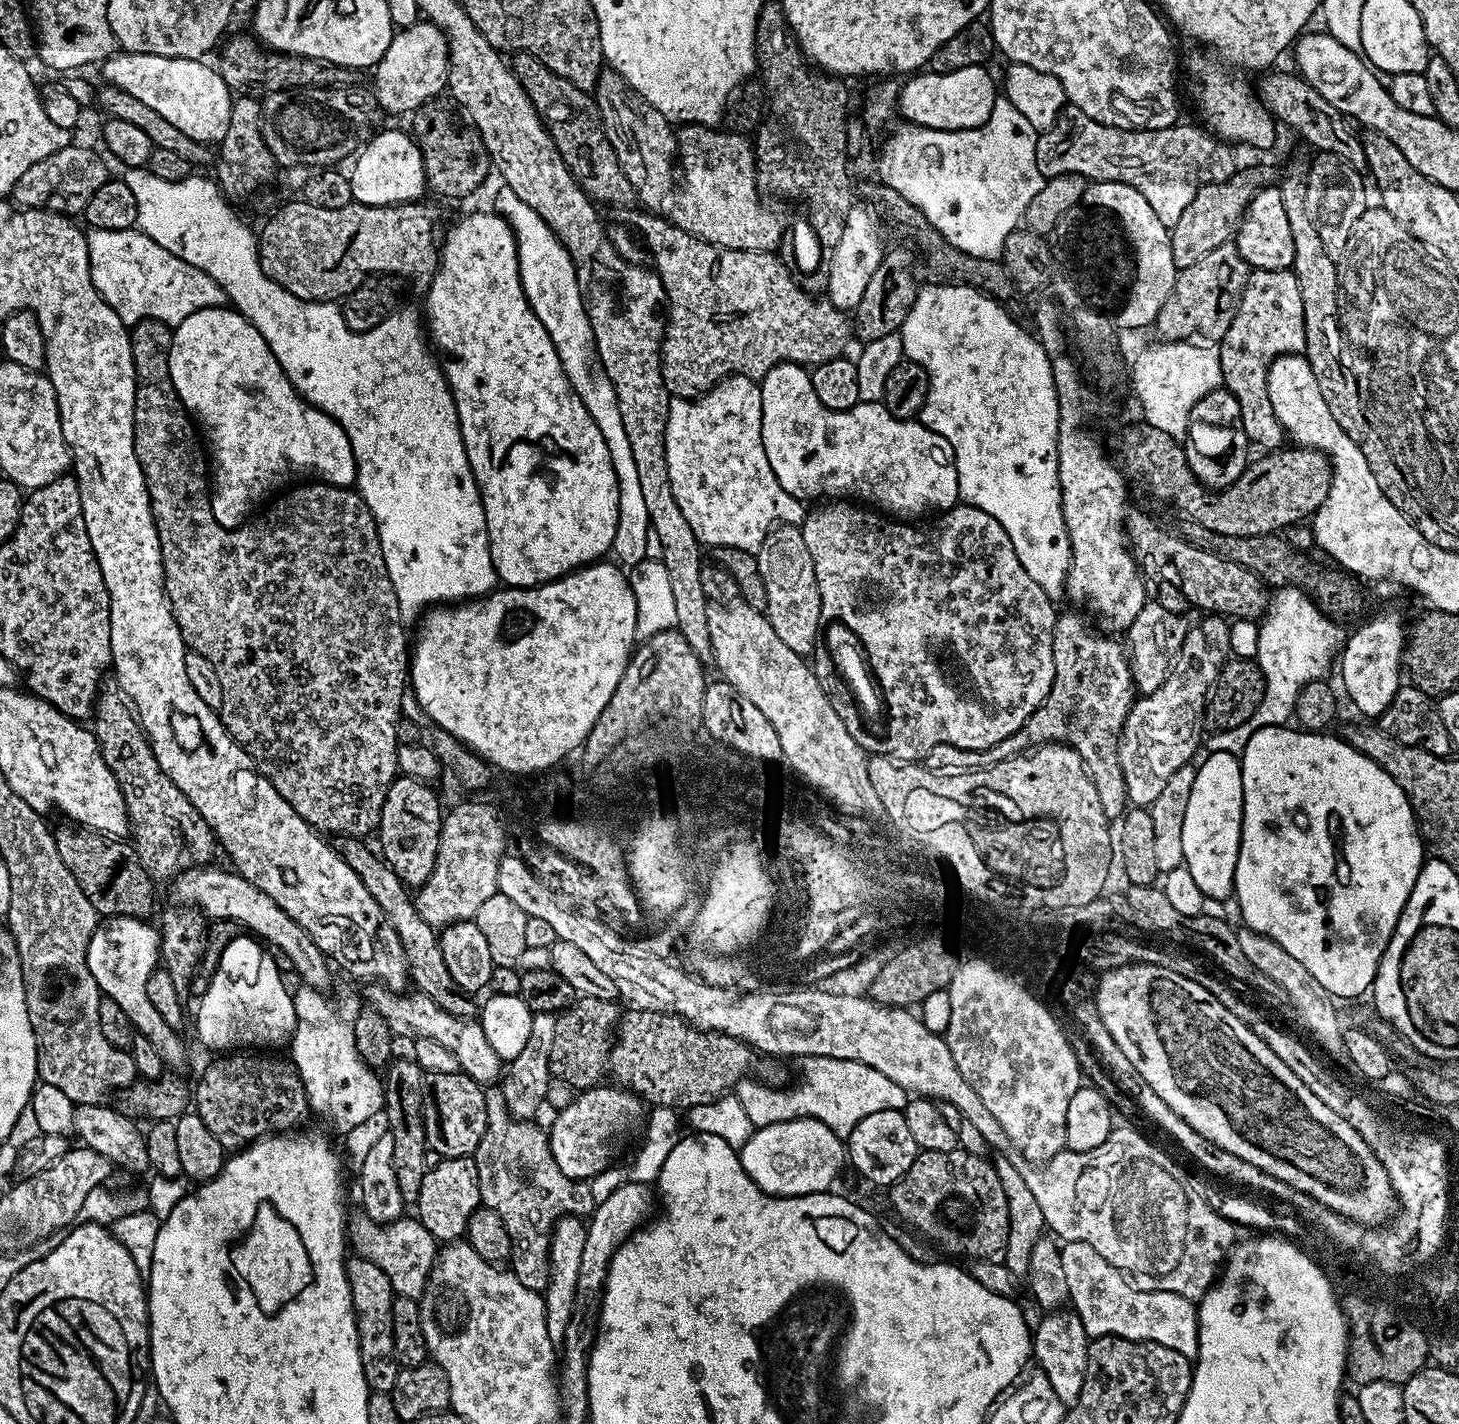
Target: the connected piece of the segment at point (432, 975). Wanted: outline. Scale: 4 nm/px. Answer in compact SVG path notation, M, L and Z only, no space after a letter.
M346 836L339 843L340 857L360 875L366 890L370 890L374 902L378 902L378 906L382 906L382 914L390 922L390 926L394 926L394 930L398 934L398 942L402 942L402 950L406 954L408 974L415 991L428 996L442 1010L452 1015L463 1018L475 1017L478 1012L478 1004L472 1001L475 999L465 992L462 986L454 980L453 975L450 974L449 967L446 966L446 961L443 958L437 929L424 921L422 914L418 914L413 893L408 885L401 882L398 874L394 874L377 853L375 856L364 845L365 841L363 839Z

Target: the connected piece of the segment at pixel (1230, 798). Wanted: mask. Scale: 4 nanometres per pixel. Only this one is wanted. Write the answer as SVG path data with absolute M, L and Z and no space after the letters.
M1208 752L1204 761L1199 761L1196 769L1196 777L1194 778L1194 786L1190 786L1190 802L1186 805L1186 818L1182 818L1182 854L1184 855L1183 867L1190 870L1194 882L1198 886L1198 890L1202 890L1202 894L1209 900L1224 900L1233 895L1236 887L1236 867L1238 866L1238 854L1240 853L1240 831L1242 830L1242 822L1244 821L1244 791L1242 790L1242 770L1240 769L1240 761L1234 753L1214 753Z

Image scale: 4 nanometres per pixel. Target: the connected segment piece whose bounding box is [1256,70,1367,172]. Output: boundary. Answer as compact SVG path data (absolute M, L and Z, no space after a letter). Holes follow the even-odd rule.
M1276 72L1265 73L1265 76L1256 84L1256 92L1261 104L1281 124L1286 124L1296 133L1300 134L1304 141L1308 142L1315 151L1333 153L1342 157L1352 168L1361 172L1367 169L1365 162L1363 141L1354 136L1348 129L1347 119L1341 115L1336 107L1330 105L1326 98L1318 94L1313 87L1304 81L1303 77L1295 73ZM1284 123L1284 124L1283 124Z

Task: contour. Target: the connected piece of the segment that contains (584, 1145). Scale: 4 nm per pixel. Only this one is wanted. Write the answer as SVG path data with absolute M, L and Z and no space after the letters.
M599 1084L594 1088L587 1088L579 1091L573 1101L565 1106L554 1116L555 1120L552 1128L549 1127L549 1144L551 1153L554 1154L554 1160L558 1168L562 1170L567 1177L577 1182L592 1180L594 1176L604 1171L610 1160L610 1146L616 1134L616 1130L624 1132L630 1129L640 1118L643 1117L643 1101L635 1093L623 1089L619 1086L610 1084Z

